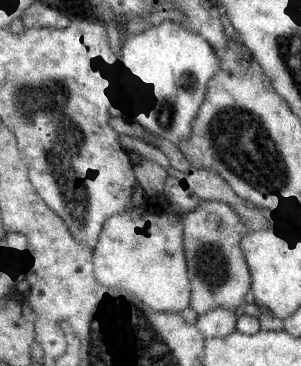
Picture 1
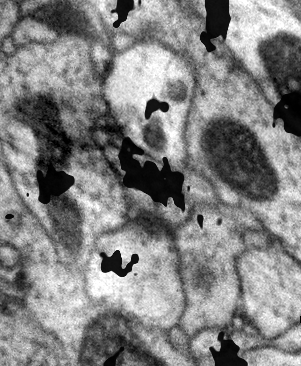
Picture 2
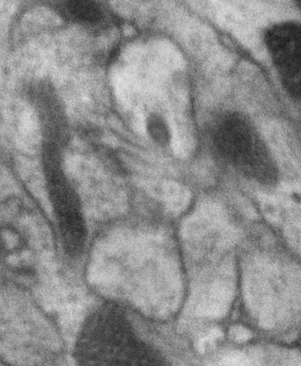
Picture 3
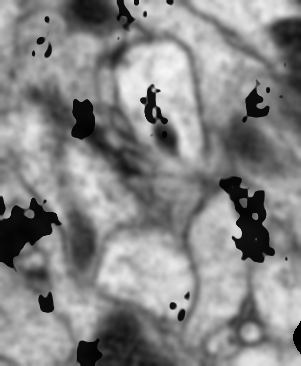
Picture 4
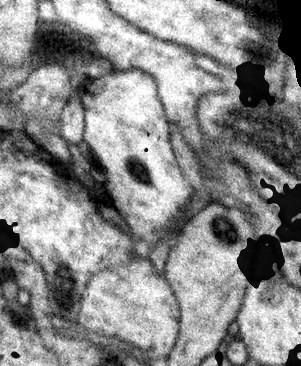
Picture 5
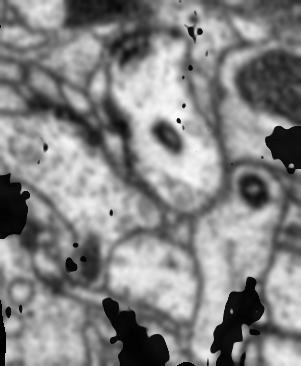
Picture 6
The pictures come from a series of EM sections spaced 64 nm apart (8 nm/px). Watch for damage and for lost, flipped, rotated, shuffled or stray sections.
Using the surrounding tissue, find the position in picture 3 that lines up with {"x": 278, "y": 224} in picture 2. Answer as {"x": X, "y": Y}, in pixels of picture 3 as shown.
{"x": 279, "y": 217}

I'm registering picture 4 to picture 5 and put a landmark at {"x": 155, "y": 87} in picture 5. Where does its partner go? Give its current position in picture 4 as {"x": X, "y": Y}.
{"x": 189, "y": 60}

